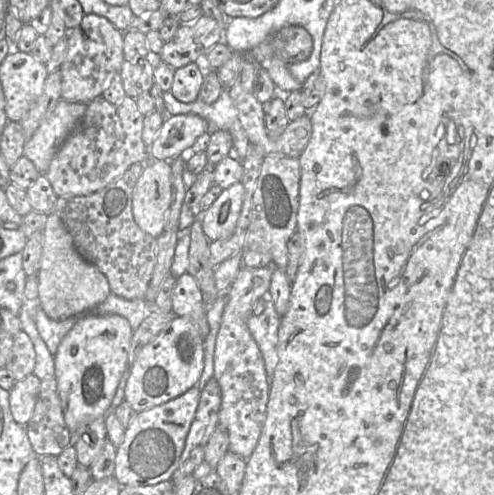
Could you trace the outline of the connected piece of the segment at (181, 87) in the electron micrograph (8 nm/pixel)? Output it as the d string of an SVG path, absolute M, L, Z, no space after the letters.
M189 63L174 70L174 79L170 92L184 103L191 103L198 97L208 67Z

